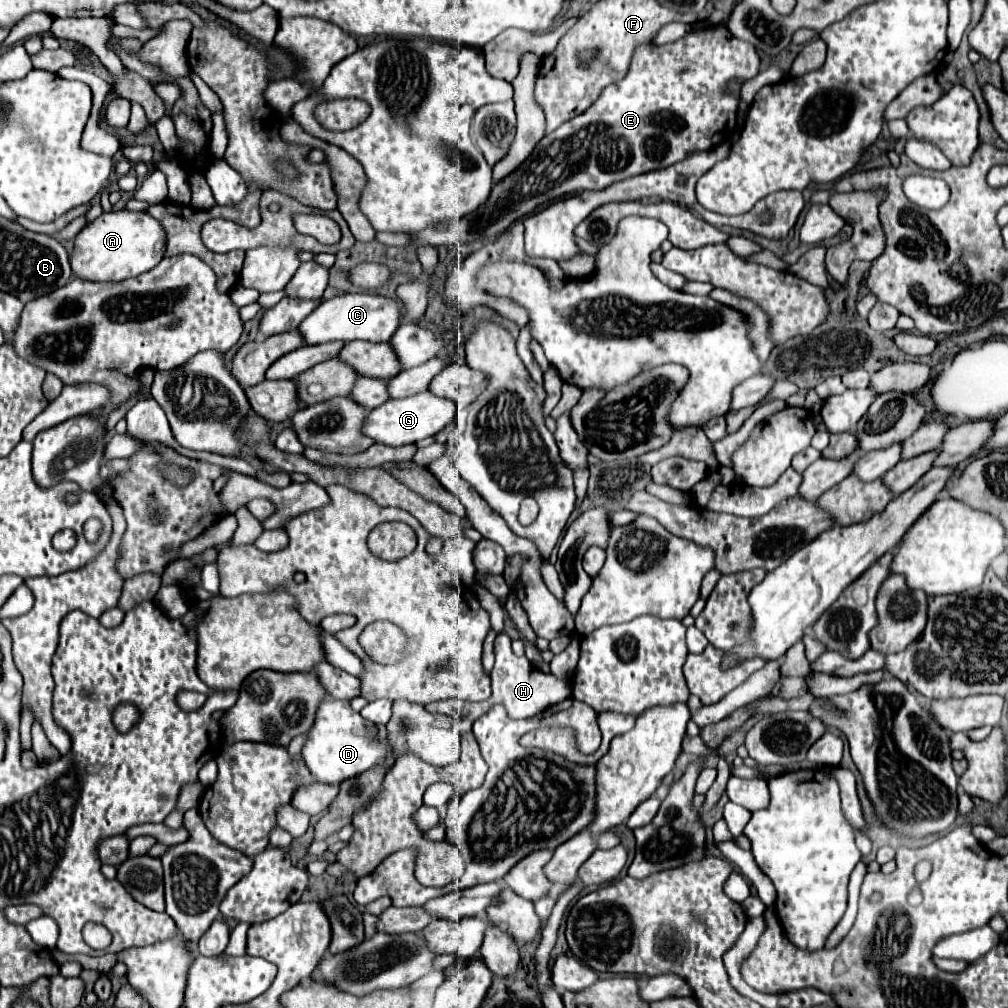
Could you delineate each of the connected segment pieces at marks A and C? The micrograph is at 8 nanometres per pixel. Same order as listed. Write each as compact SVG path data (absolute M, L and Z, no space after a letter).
M113 211L103 213L89 223L77 237L71 255L73 275L89 281L121 281L137 277L155 265L165 255L165 229L147 211Z
M345 293L337 295L333 299L327 299L317 311L313 311L303 323L299 325L299 331L305 337L307 345L317 343L329 343L329 341L391 341L393 333L397 331L401 323L401 307L395 299L383 297L383 295L371 295L371 293Z

